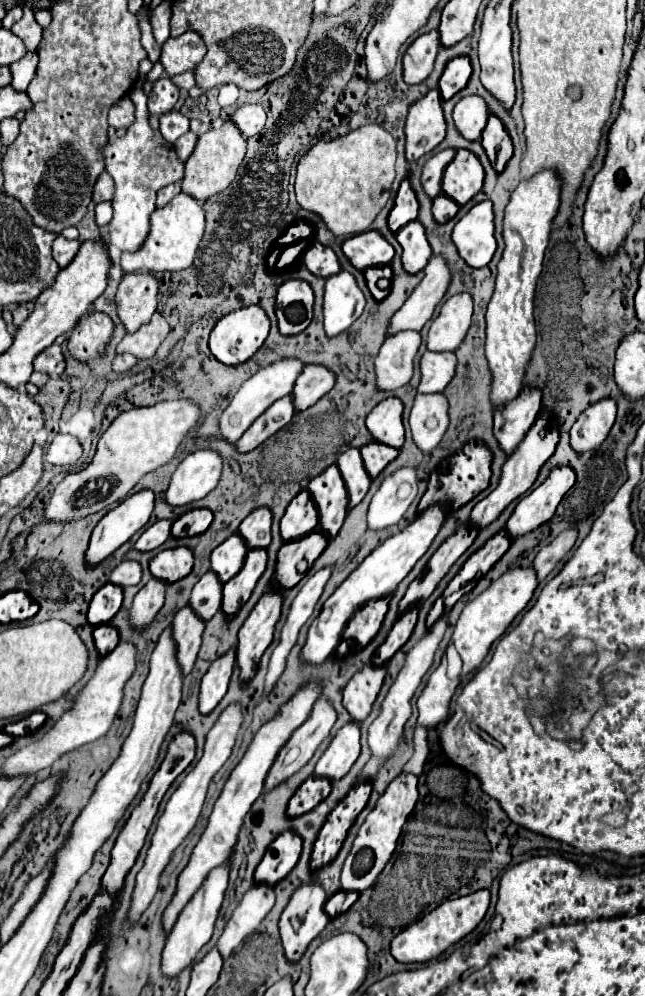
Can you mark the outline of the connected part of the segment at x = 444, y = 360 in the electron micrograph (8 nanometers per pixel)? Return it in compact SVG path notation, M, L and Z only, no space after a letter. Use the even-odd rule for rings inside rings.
M424 352L424 356L420 358L420 370L422 382L418 386L418 392L442 392L454 376L456 356L454 352Z

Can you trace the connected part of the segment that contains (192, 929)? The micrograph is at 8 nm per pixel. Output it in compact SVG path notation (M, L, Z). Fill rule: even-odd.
M228 864L222 866L222 868L214 868L212 874L208 876L208 880L204 882L204 886L194 894L192 902L188 902L188 906L182 910L174 930L170 932L170 936L166 940L164 952L162 952L162 976L166 980L176 978L176 974L180 974L184 968L190 968L196 962L196 954L212 938L214 922L216 922L218 910L222 906L222 898L224 898L226 886L228 886Z

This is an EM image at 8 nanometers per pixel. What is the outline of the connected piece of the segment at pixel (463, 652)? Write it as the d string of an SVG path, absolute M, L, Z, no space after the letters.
M516 568L516 570L506 572L496 582L492 582L488 590L484 590L478 598L466 604L452 634L452 644L456 646L464 662L464 676L474 672L484 662L490 646L508 630L512 620L526 608L536 586L538 586L538 580L536 580L534 568Z

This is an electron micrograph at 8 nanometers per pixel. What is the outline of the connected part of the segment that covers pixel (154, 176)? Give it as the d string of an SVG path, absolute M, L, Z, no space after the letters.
M136 82L130 92L130 98L136 106L136 122L132 124L132 128L128 128L124 138L116 138L104 148L106 170L114 178L116 186L116 194L112 198L114 216L108 224L108 242L120 248L122 252L136 252L136 248L144 244L150 228L148 220L156 210L156 192L166 184L182 180L184 176L184 164L176 158L174 146L168 144L160 136L160 132L154 132L148 124L148 106L142 82Z

